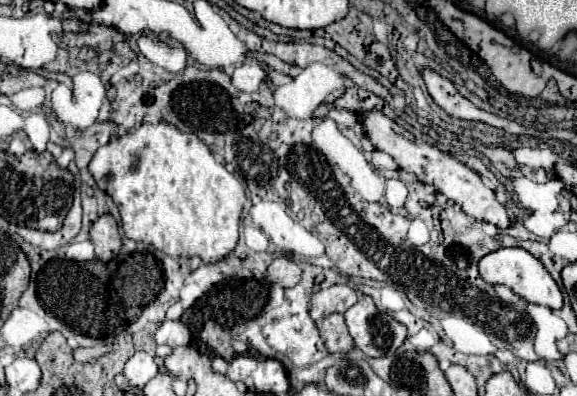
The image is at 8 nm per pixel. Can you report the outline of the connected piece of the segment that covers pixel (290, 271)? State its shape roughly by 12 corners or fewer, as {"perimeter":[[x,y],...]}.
{"perimeter":[[286,256],[268,266],[268,278],[282,288],[298,284],[302,270]]}

